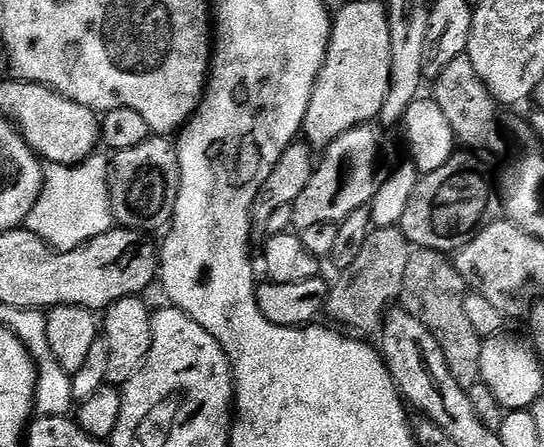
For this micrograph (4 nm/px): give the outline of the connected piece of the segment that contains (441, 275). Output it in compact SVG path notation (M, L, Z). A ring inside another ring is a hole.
M428 248L412 251L409 266L405 266L405 282L401 286L398 303L402 311L420 320L439 343L449 366L449 374L457 378L457 386L471 389L480 383L483 340L473 330L473 326L469 326L469 318L465 318L465 298L468 295L466 282L444 253Z

